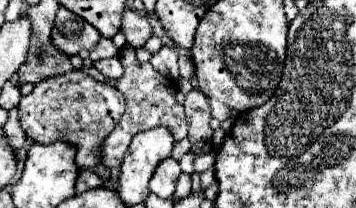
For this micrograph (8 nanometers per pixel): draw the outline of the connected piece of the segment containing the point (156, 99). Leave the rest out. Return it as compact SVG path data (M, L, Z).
M124 47L120 51L120 61L124 65L124 75L120 79L106 79L96 67L86 69L86 73L98 81L110 83L116 89L120 89L120 93L126 99L126 111L120 119L120 123L114 127L114 131L106 137L104 145L102 145L102 165L106 165L108 169L116 169L122 163L122 157L132 141L132 137L140 131L152 129L152 127L168 127L174 133L174 139L180 141L186 137L188 129L186 129L186 117L184 117L184 107L180 103L176 103L176 85L172 79L166 79L164 75L160 75L150 63L138 63L134 49L132 47Z

